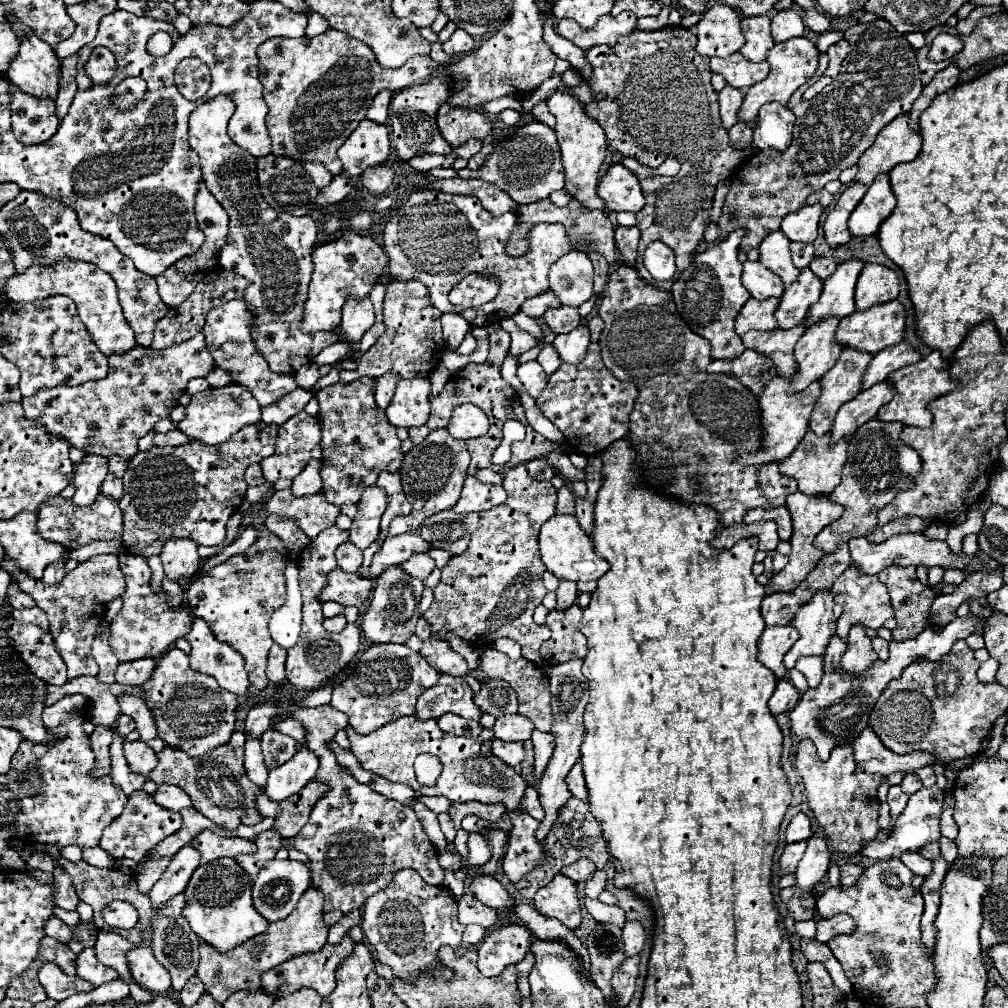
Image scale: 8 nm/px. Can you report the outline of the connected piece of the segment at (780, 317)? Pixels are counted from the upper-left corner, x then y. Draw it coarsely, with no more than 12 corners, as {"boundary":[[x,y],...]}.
{"boundary":[[810,268],[786,286],[778,328],[802,324],[822,282]]}

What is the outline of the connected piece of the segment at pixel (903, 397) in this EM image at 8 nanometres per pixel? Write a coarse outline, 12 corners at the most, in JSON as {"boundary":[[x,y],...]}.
{"boundary":[[936,350],[888,376],[882,422],[928,428],[928,402],[956,388]]}

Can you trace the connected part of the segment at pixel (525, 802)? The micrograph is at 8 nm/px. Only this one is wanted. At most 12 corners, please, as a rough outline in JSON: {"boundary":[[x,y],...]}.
{"boundary":[[526,788],[518,810],[542,820],[544,810],[538,800],[538,792]]}

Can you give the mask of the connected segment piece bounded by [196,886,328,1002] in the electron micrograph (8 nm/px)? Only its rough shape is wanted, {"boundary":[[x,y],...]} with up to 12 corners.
{"boundary":[[308,886],[284,922],[222,954],[200,944],[196,976],[216,1002],[320,950],[324,896]]}

